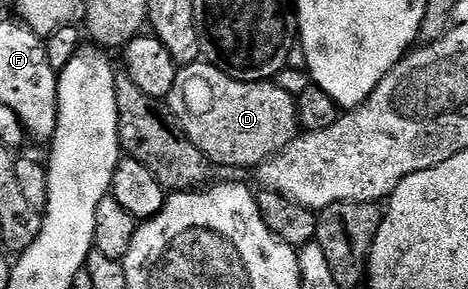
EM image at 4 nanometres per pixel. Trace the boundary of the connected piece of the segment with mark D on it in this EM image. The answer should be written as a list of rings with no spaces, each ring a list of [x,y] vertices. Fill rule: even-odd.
[[[211,62],[187,64],[177,69],[173,88],[169,91],[167,104],[173,107],[177,120],[181,123],[180,131],[200,150],[206,161],[222,164],[225,168],[256,169],[273,153],[286,148],[298,135],[296,105],[294,97],[288,96],[273,82],[254,82],[236,80],[225,72],[220,72]]]

